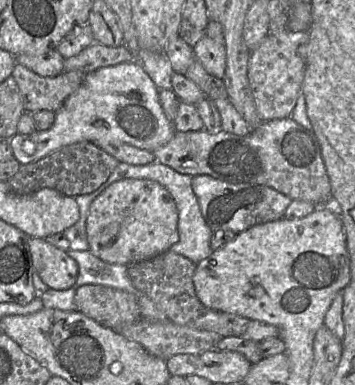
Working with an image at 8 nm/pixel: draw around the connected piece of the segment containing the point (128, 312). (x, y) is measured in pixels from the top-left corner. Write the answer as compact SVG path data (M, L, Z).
M83 285L74 296L75 310L111 329L142 319L134 295L103 285Z

